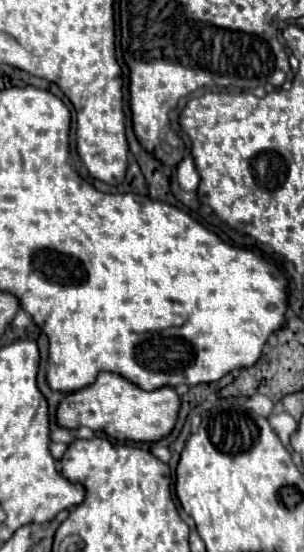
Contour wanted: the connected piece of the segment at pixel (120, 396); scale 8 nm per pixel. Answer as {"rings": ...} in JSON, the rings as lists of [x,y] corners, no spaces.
{"rings":[[[102,371],[92,385],[72,391],[60,401],[56,409],[56,421],[60,427],[66,429],[90,427],[92,431],[104,431],[108,437],[122,441],[156,441],[172,431],[178,409],[180,397],[174,393],[172,387],[142,391],[122,375]]]}

